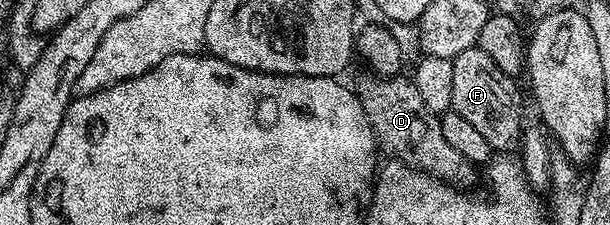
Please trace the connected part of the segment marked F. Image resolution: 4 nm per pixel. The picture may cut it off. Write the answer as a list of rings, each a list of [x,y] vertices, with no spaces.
[[[477,45],[457,53],[453,65],[453,101],[451,110],[461,113],[489,141],[492,152],[507,153],[520,146],[523,138],[523,95],[519,92],[516,76],[501,73]]]

